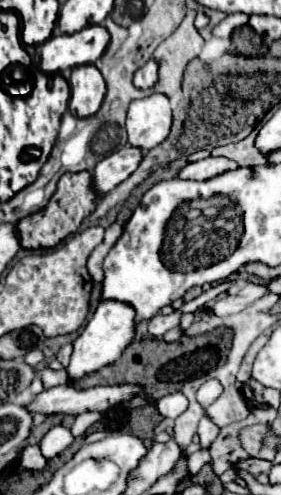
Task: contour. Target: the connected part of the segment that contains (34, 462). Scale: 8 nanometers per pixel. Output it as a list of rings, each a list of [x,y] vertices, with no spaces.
[[[25,446],[21,458],[19,458],[19,466],[17,472],[25,472],[25,470],[41,470],[45,468],[47,460],[41,456],[39,446]]]

